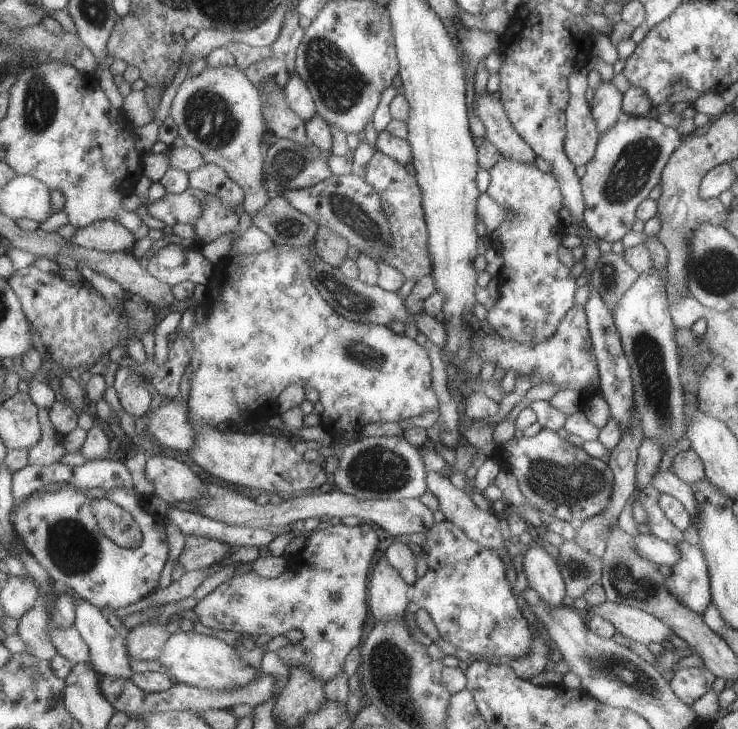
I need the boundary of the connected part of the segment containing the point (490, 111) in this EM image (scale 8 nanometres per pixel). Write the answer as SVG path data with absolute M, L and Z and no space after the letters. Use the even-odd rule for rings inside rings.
M486 89L480 98L477 98L477 115L485 126L485 137L496 148L498 152L502 154L502 157L516 162L535 162L537 154L534 149L518 134L518 131L512 126L508 114L506 114L506 108L502 104L502 100L495 99L492 94Z

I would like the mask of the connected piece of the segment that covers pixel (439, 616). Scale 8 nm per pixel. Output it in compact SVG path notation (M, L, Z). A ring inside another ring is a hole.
M450 521L436 523L433 528L426 530L426 542L422 546L426 552L428 572L418 578L413 589L413 602L416 608L424 608L437 624L440 637L456 646L477 656L496 656L496 658L522 658L530 652L534 630L530 628L528 620L521 609L521 599L514 594L510 582L506 579L504 563L498 558L498 552L484 548L482 543L474 542L465 530Z

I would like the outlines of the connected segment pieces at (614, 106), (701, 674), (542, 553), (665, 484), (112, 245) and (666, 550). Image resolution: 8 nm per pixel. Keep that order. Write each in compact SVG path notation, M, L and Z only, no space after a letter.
M602 80L602 84L594 90L590 106L592 118L601 135L606 134L606 130L624 117L623 94L610 80Z
M686 667L676 670L670 684L674 694L684 704L692 706L704 694L712 690L716 675L708 668Z
M538 538L530 546L523 556L524 574L528 584L550 608L560 608L564 604L564 596L567 595L561 570Z
M658 468L658 471L652 476L652 480L650 480L650 486L656 488L658 492L674 495L686 507L688 514L692 518L698 514L698 502L694 498L691 484L680 480L672 469L661 471Z
M112 219L79 229L76 236L68 239L68 242L82 248L115 253L132 251L137 239L134 232L122 222Z
M638 534L633 536L636 542L636 550L642 558L656 562L662 566L674 566L678 564L679 554L675 544L670 544L654 535Z

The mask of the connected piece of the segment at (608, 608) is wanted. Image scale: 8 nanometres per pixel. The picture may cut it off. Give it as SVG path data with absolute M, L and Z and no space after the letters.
M606 600L598 606L589 608L588 613L594 616L598 614L612 622L620 637L634 640L635 643L662 643L674 636L672 628L651 614L612 601Z

